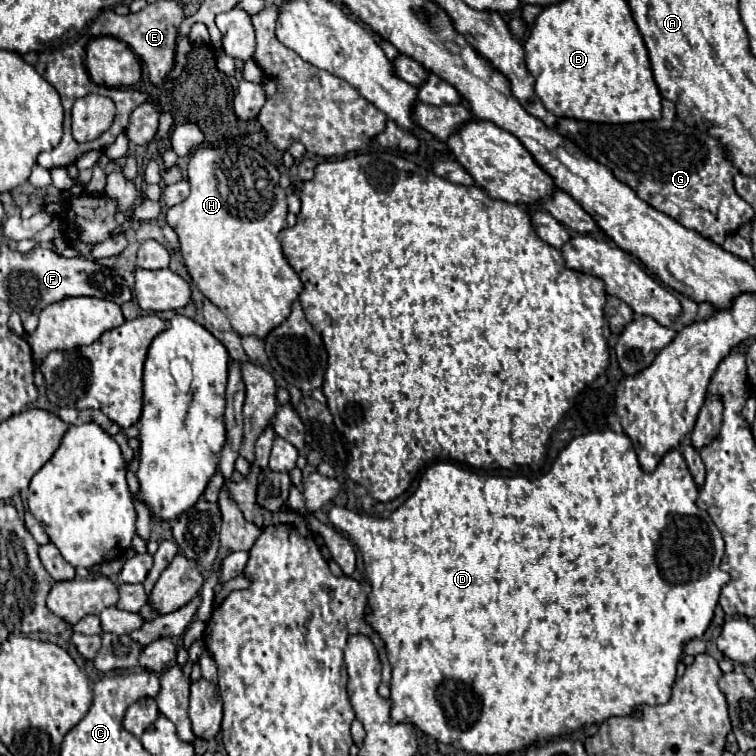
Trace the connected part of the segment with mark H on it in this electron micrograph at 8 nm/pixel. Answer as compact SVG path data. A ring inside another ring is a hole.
M206 146L206 148L196 148L194 154L190 156L190 164L188 164L188 182L192 186L190 190L190 196L182 202L182 204L176 204L172 208L168 208L166 212L166 222L176 230L180 242L182 242L182 256L184 256L184 262L188 266L188 274L192 278L192 282L198 286L198 290L212 302L216 304L222 314L230 320L232 328L240 334L240 336L256 336L260 340L264 340L268 336L270 330L274 330L276 326L280 326L288 316L290 316L290 306L292 302L300 296L304 284L300 280L300 276L292 270L292 266L288 264L288 260L284 258L282 254L282 248L280 248L280 242L278 242L278 234L280 230L286 228L286 214L288 214L288 206L286 206L286 192L280 188L278 184L278 170L264 158L260 156L256 150L248 148L248 146L226 146L226 148L212 148L212 146Z

